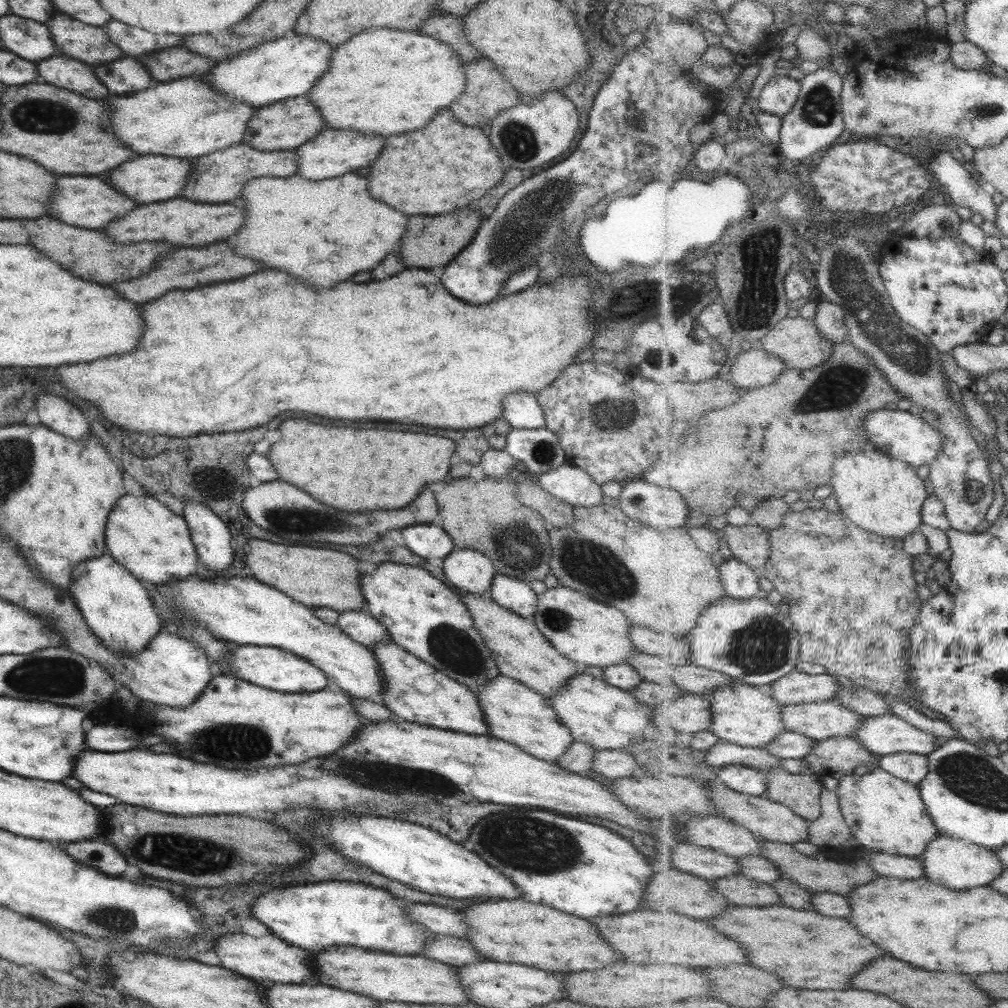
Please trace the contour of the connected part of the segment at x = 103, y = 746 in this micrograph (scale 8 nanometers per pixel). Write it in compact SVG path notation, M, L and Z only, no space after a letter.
M105 724L93 726L85 732L85 746L97 752L121 752L135 748L135 744L139 744L139 738L143 738L143 734L135 734L131 728Z

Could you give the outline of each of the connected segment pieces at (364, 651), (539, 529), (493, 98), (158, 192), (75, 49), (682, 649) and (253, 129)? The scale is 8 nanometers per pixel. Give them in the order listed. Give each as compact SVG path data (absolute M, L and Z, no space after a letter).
M208 575L204 576L203 578L188 577L186 580L184 579L168 585L147 585L147 590L151 594L151 603L153 603L153 607L156 609L157 616L161 620L162 626L163 620L168 618L169 610L179 611L179 613L186 614L186 616L194 618L194 620L196 620L196 624L198 624L198 626L202 626L204 630L207 630L207 633L211 633L215 639L225 641L232 645L269 646L274 647L275 649L288 650L288 652L291 654L306 660L309 664L315 666L315 668L318 668L326 676L326 680L331 680L331 682L336 684L343 693L354 696L355 698L371 700L371 702L376 702L380 698L380 694L382 693L382 678L380 678L378 664L376 664L373 654L371 654L367 648L359 645L357 642L351 641L351 639L349 639L347 635L343 634L343 632L336 626L321 622L317 617L314 616L311 608L301 606L301 604L293 602L291 598L287 598L285 594L279 594L279 590L275 590L275 588L271 588L271 586L265 586L265 584L261 584L261 582L257 582L257 580L253 580L253 578L249 577L237 578L237 576L235 576L235 578L223 578L223 580L221 580L221 578Z
M469 478L455 480L452 485L442 486L443 482L437 483L435 492L437 512L443 518L441 528L447 532L447 536L453 540L453 548L471 548L487 556L493 565L494 574L505 574L528 583L533 580L542 581L541 578L549 572L547 562L549 560L549 541L547 538L544 518L532 508L523 506L515 500L516 486L512 482L495 482L493 480L477 480L477 486Z
M481 58L462 63L462 69L465 72L467 84L465 84L463 94L457 100L467 100L467 102L451 104L451 112L459 122L463 122L467 126L483 126L483 124L489 124L499 112L519 104L519 100L521 100L519 94L511 88L511 84L507 84L503 80L503 76L499 74L500 70L489 59Z
M143 154L135 156L133 160L125 162L123 166L107 172L105 180L115 186L121 194L127 198L139 202L139 204L149 204L149 202L161 202L177 198L183 190L183 184L187 182L187 176L191 176L193 160L181 158L165 158L165 156L155 156L155 154Z
M63 13L52 16L45 26L57 48L57 53L90 66L117 61L123 56L102 27L89 26Z
M642 626L629 627L629 641L633 649L639 653L655 655L677 655L683 664L691 662L691 648L688 643L681 643L675 635L655 634Z
M304 96L285 98L274 104L259 107L243 133L242 143L262 151L293 150L313 138L325 126L317 108Z

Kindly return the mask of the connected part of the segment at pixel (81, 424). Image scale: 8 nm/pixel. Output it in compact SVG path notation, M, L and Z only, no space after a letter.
M54 394L36 395L34 409L39 422L67 438L81 438L89 430L89 422L67 400Z

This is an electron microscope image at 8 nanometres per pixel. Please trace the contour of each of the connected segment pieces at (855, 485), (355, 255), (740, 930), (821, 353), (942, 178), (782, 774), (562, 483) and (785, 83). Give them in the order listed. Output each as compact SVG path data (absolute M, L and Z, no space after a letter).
M870 444L864 446L863 450L848 452L839 457L835 462L832 490L841 510L857 526L893 538L907 538L909 534L920 530L924 523L924 502L930 495L913 465L893 458Z
M343 174L339 178L319 182L309 182L299 175L283 178L259 177L248 182L241 190L241 202L245 204L247 216L241 232L237 234L235 252L245 258L249 254L249 258L263 262L267 268L285 270L315 286L331 288L335 286L335 282L343 282L355 272L371 270L389 252L393 252L407 226L407 216L391 210L383 202L373 200L367 194L367 180L355 174Z
M783 904L769 906L737 906L732 905L726 913L716 916L711 924L727 934L729 938L742 942L751 950L751 962L767 972L781 976L787 986L809 988L809 990L849 990L851 978L861 970L861 964L869 964L877 956L885 956L881 948L877 948L869 938L861 940L859 930L847 918L831 917L815 910L797 910Z
M785 317L763 340L766 352L782 358L788 367L812 369L829 361L835 343L824 337L814 320Z
M939 152L934 155L929 167L935 178L945 187L954 206L965 206L972 213L979 214L983 220L995 224L998 217L998 205L993 196L985 193L977 182L977 175L967 165L953 158L951 152Z
M781 767L767 771L767 798L791 807L809 822L817 820L822 813L821 795L824 789L819 778L805 774L792 774Z
M563 463L555 470L535 476L536 483L549 494L574 507L599 505L605 499L602 490L584 470Z
M775 75L765 85L761 100L758 100L760 112L783 118L791 113L801 94L801 80Z

